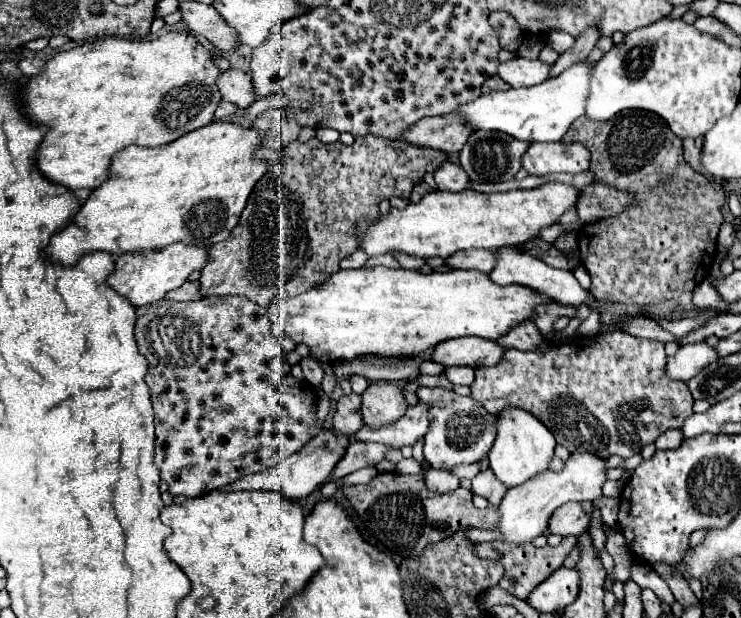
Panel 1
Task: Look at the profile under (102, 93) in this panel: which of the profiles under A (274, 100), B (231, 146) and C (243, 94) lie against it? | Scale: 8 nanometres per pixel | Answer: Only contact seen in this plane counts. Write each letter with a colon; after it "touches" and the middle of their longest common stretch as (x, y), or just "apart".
A: apart
B: touches (149, 146)
C: touches (218, 87)

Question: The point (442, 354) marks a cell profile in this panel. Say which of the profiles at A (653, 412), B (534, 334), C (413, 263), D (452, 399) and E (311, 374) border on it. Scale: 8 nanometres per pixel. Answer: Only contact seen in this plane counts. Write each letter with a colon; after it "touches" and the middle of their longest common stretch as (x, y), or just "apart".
A: touches (491, 364)
B: touches (500, 345)
C: apart
D: apart
E: apart

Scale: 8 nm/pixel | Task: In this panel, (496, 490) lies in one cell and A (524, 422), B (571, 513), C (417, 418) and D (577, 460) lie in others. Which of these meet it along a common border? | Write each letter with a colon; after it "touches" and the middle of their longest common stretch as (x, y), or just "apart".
A: touches (497, 476)
B: apart
C: apart
D: touches (503, 497)

